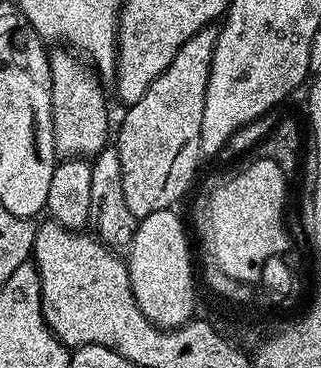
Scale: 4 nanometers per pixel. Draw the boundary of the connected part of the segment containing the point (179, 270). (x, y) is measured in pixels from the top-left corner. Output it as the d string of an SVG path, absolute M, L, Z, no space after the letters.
M175 209L154 212L150 216L139 219L136 223L134 240L126 251L128 275L134 292L134 300L138 308L142 308L145 316L164 330L172 330L175 326L184 326L193 321L196 310L196 282L192 279L192 254L188 251L188 234L184 231L184 222L176 215Z

